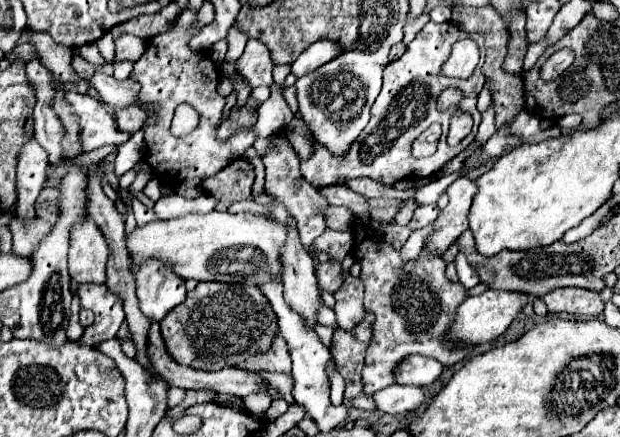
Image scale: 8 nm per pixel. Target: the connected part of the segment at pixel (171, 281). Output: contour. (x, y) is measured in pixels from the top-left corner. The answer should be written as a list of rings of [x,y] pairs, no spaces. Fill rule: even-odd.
[[[157,259],[143,263],[137,273],[137,297],[143,315],[149,321],[161,321],[173,307],[185,301],[185,281],[173,269]]]

